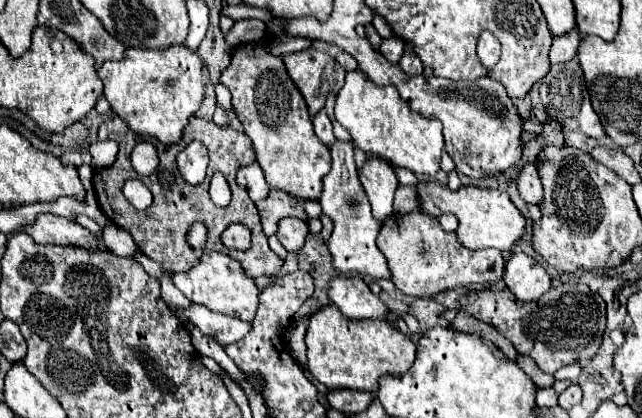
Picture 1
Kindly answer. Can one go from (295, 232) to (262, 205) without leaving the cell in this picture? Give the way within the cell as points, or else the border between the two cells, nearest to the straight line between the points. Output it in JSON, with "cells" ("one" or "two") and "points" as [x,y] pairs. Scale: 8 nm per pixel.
{"cells":"two","points":[[275,235],[278,229],[278,222],[282,218],[296,217],[308,223]]}

